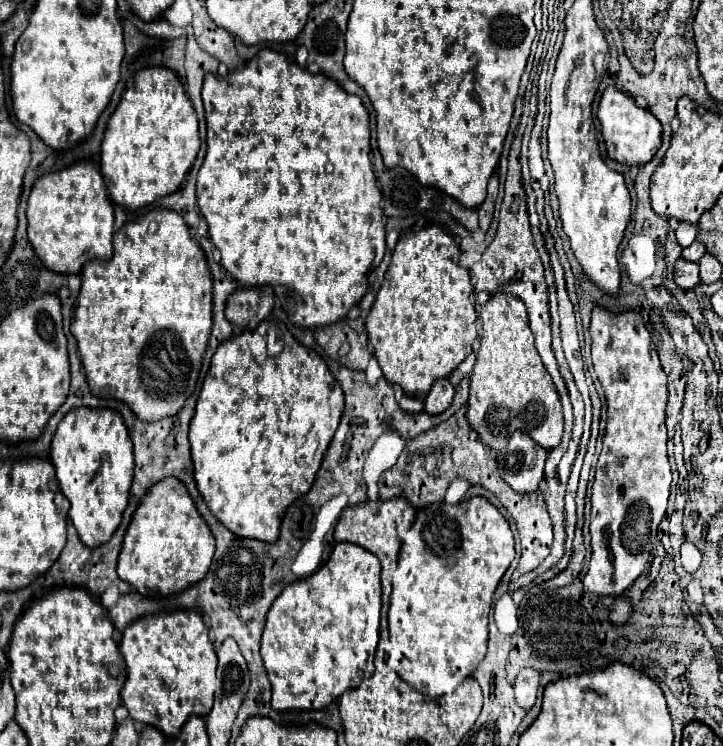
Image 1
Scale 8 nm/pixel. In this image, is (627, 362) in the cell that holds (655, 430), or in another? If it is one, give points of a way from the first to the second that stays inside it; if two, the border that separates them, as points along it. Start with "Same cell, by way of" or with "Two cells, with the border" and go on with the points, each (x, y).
Same cell, by way of (637, 395)

